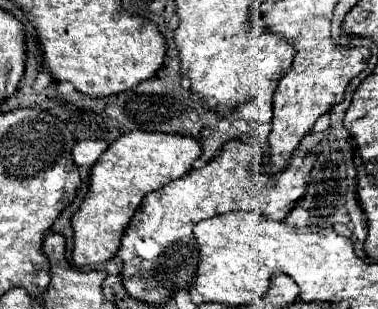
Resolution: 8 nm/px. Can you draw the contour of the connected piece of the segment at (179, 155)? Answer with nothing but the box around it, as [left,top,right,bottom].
[71,132,201,266]

